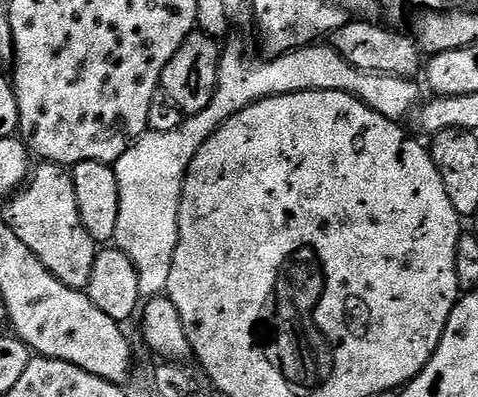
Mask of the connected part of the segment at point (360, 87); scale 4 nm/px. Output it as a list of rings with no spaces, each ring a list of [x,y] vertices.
[[[233,42],[221,51],[221,62],[217,66],[217,87],[211,96],[211,102],[203,108],[203,112],[190,114],[171,132],[155,132],[149,130],[134,142],[123,156],[113,166],[119,188],[119,220],[115,224],[113,242],[116,249],[122,250],[137,269],[139,288],[142,295],[161,296],[169,289],[171,264],[175,256],[175,248],[179,240],[179,204],[181,203],[181,185],[185,182],[185,174],[189,170],[191,160],[199,152],[199,148],[206,140],[220,128],[231,116],[235,116],[243,108],[261,98],[273,98],[276,94],[294,94],[304,90],[334,90],[351,94],[367,104],[379,116],[389,118],[393,123],[400,123],[400,118],[405,118],[418,109],[416,81],[407,78],[396,78],[390,74],[368,74],[359,68],[351,68],[343,56],[329,44],[314,44],[304,46],[302,50],[293,50],[290,54],[270,57],[269,62],[262,66],[249,66],[245,70],[245,50],[239,43]]]

